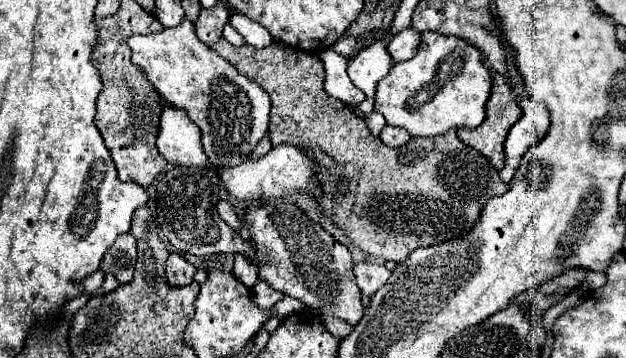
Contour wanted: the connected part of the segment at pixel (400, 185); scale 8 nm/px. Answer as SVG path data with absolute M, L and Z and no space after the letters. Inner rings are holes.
M223 37L209 48L235 64L239 72L251 76L251 80L257 80L269 94L273 106L269 124L271 146L295 144L305 150L307 158L315 164L315 176L321 184L321 194L313 196L321 214L337 224L357 248L371 256L403 262L415 248L427 248L451 240L475 224L487 198L509 190L509 184L499 178L499 172L491 166L491 162L457 138L455 128L435 138L411 138L407 146L401 148L385 146L381 140L371 136L367 124L359 120L345 102L325 92L325 68L317 54L293 50L279 42L273 42L261 50L253 46L235 48Z

